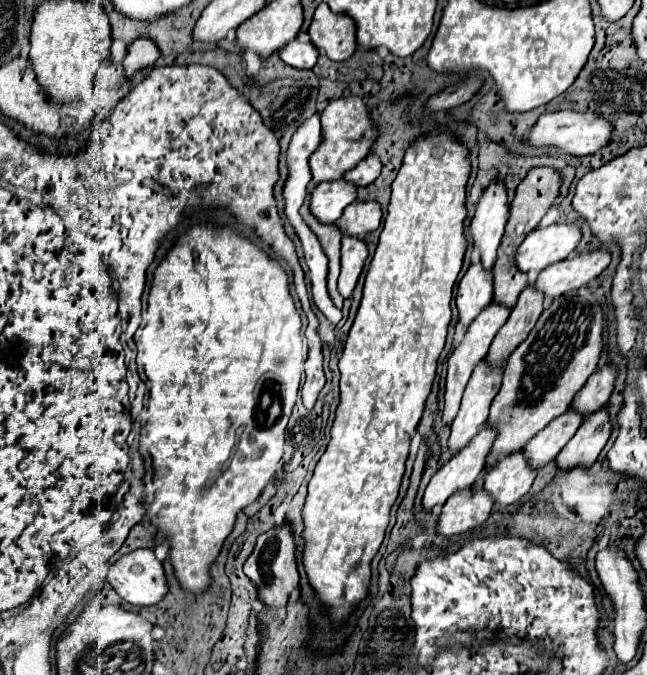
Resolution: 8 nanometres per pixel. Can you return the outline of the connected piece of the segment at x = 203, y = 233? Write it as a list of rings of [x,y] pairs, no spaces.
[[[200,224],[192,226],[186,234],[178,238],[174,248],[166,254],[162,264],[154,272],[154,282],[148,296],[148,320],[140,336],[142,342],[142,364],[144,372],[150,382],[150,404],[148,404],[148,422],[146,422],[146,452],[152,456],[152,481],[146,483],[148,488],[148,502],[154,508],[154,544],[168,544],[168,558],[174,570],[176,580],[180,582],[182,590],[190,596],[198,596],[206,592],[212,584],[212,566],[224,546],[224,540],[234,530],[236,516],[254,502],[262,490],[270,484],[272,476],[278,470],[278,464],[284,454],[284,432],[286,424],[292,412],[292,406],[296,402],[300,378],[302,378],[302,366],[304,366],[304,346],[300,340],[300,316],[296,312],[294,300],[288,292],[288,276],[284,268],[270,260],[270,256],[256,248],[254,242],[246,240],[244,236],[214,228],[212,224]]]

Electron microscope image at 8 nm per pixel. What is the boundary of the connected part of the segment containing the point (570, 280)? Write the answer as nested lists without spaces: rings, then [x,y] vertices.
[[[594,250],[580,256],[570,256],[560,260],[558,264],[550,264],[542,270],[534,282],[536,290],[540,290],[546,298],[554,300],[564,296],[566,292],[578,290],[586,286],[592,278],[596,278],[610,264],[610,254],[604,250]]]

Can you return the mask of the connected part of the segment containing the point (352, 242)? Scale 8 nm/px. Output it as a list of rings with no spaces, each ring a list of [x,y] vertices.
[[[352,236],[342,238],[342,272],[338,278],[338,290],[344,300],[352,296],[352,290],[358,282],[366,256],[368,248],[362,238],[352,238]]]

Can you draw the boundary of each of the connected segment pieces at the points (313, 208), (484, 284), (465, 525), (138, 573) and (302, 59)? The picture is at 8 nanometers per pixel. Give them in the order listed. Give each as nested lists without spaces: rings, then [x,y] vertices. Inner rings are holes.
[[[346,180],[320,182],[310,192],[310,212],[316,220],[332,224],[340,218],[340,212],[356,200],[356,186]]]
[[[480,264],[468,268],[456,290],[456,306],[460,324],[468,328],[480,310],[492,302],[492,272],[486,272]]]
[[[468,488],[464,492],[456,492],[442,506],[436,532],[444,538],[470,532],[476,526],[486,522],[486,518],[490,516],[492,504],[494,504],[492,498],[488,498],[488,494],[484,494],[482,490],[472,492]]]
[[[138,548],[124,554],[108,570],[108,582],[130,604],[150,606],[166,594],[162,562],[150,548]]]
[[[292,40],[280,50],[280,58],[294,68],[312,68],[318,62],[318,48],[312,42]]]

